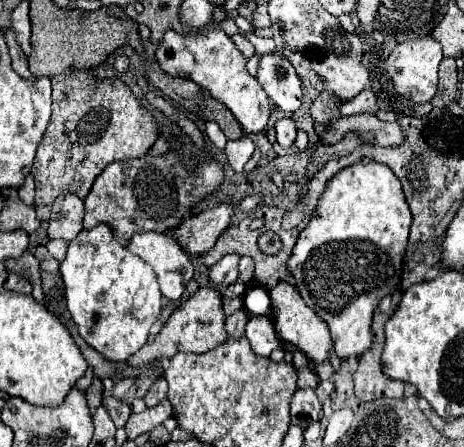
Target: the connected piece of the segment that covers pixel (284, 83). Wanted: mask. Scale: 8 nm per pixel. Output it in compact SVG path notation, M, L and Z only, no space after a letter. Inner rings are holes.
M272 52L260 56L256 78L280 110L296 112L300 108L302 84L290 60L282 54Z

